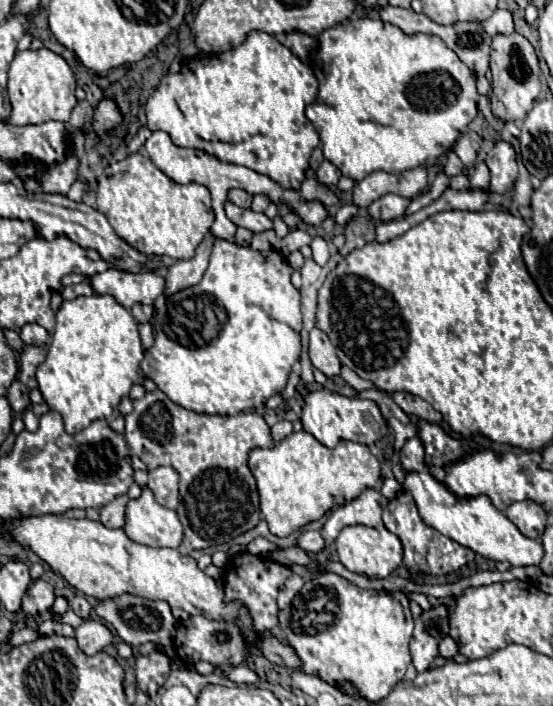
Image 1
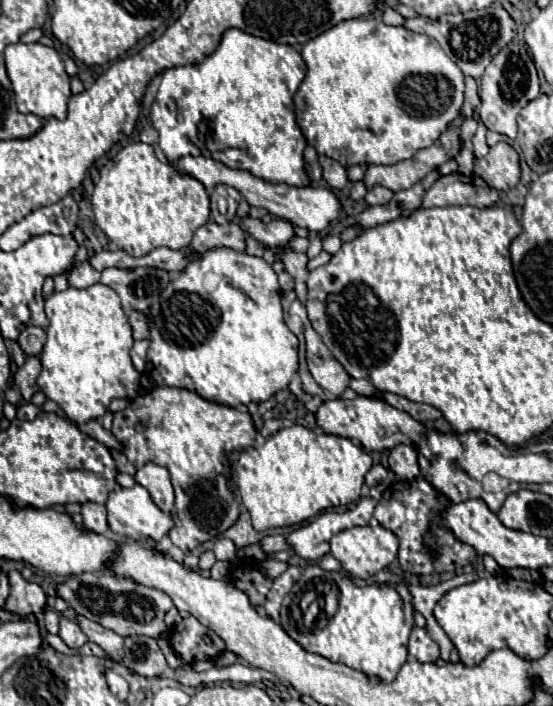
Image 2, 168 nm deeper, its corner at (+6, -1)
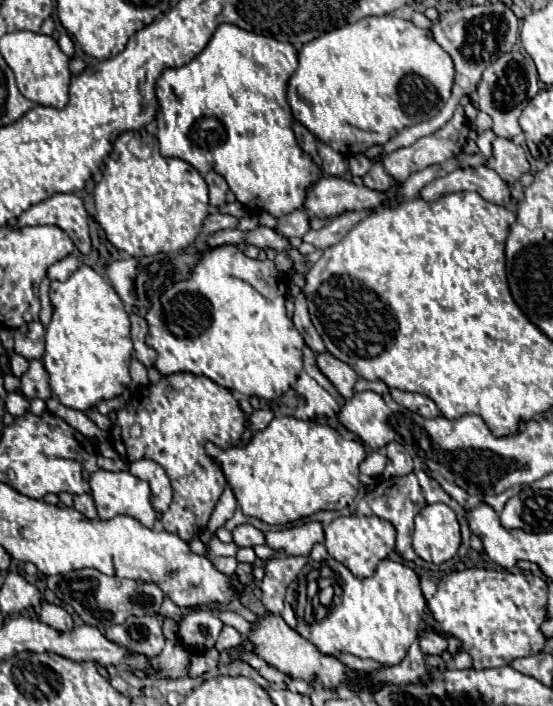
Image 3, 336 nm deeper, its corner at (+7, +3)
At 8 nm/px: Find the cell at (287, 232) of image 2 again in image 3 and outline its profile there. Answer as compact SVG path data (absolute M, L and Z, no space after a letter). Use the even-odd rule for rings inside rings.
M296 209L284 217L278 219L278 227L276 231L282 233L284 237L302 237L308 231L308 215L302 209Z

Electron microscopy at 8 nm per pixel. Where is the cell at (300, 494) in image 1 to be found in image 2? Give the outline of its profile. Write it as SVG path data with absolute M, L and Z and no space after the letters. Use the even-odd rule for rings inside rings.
M293 425L293 427L279 429L261 447L245 449L237 459L235 475L237 475L241 501L251 515L253 527L257 531L265 531L271 527L297 525L329 507L339 507L339 505L349 505L353 501L359 501L363 477L371 469L371 465L373 465L371 457L365 451L361 451L357 445L353 445L349 439L327 435L327 433L317 435L311 429Z

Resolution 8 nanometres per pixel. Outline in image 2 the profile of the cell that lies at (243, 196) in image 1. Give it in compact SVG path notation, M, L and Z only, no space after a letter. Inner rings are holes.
M215 185L211 189L211 219L219 225L235 221L237 205L241 201L241 193L229 185Z

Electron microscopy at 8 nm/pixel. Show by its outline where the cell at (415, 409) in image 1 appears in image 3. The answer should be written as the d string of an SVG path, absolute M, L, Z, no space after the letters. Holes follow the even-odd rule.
M390 389L390 395L396 403L404 405L406 409L412 409L414 413L420 413L422 417L438 417L440 415L440 409L436 407L436 403L432 399L428 399L426 395L408 393L408 391L400 391L400 389Z

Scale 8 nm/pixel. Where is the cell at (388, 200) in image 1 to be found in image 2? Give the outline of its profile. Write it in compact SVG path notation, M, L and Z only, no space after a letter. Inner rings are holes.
M375 185L375 187L371 187L371 189L367 191L365 201L367 201L369 205L385 205L385 203L391 201L391 197L393 197L393 191L391 191L391 189L381 187L381 185Z

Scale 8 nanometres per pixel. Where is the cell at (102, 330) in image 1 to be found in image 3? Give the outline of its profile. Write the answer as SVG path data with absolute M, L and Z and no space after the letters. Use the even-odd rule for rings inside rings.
M82 265L68 281L52 281L50 303L54 313L46 331L46 353L42 357L42 363L50 375L50 389L58 397L58 401L70 409L88 411L98 407L102 401L118 397L124 389L128 389L128 361L134 351L130 341L130 319L112 285L108 285L104 277L98 275L92 267Z

